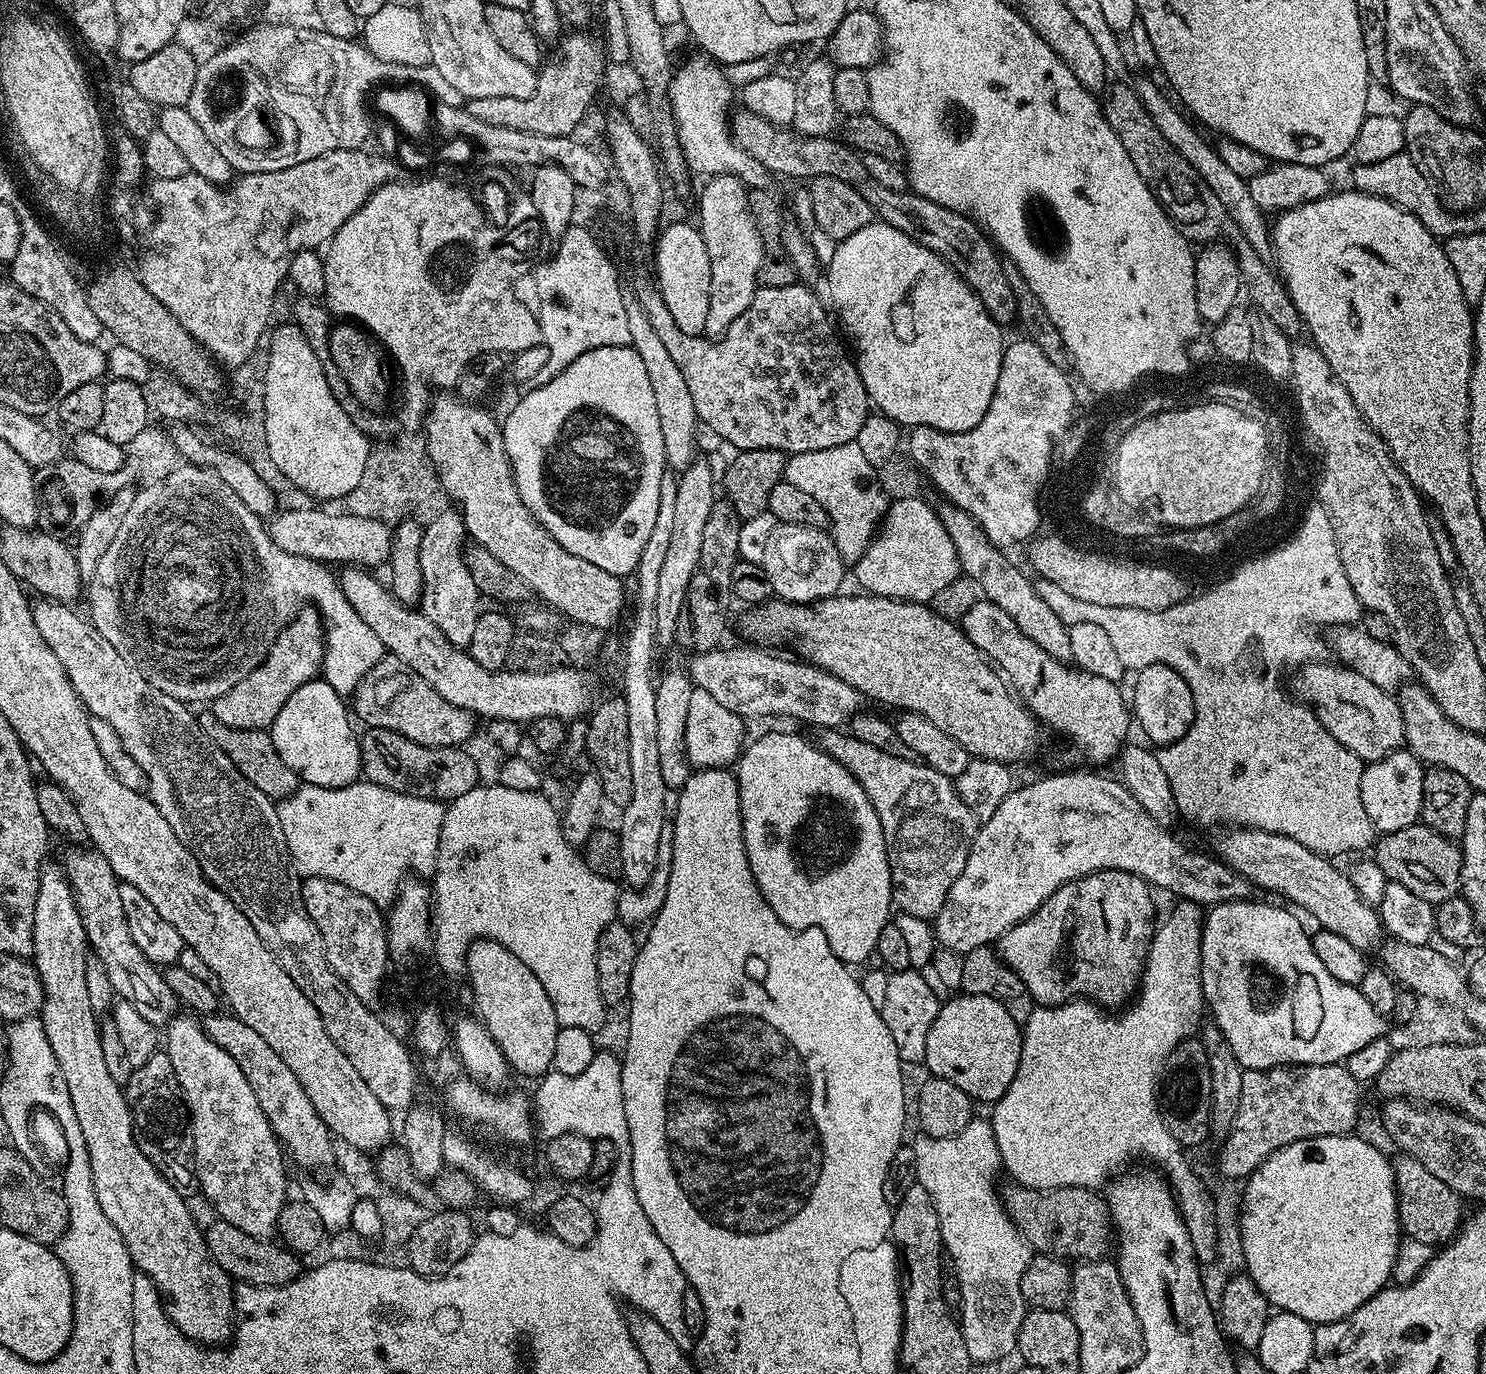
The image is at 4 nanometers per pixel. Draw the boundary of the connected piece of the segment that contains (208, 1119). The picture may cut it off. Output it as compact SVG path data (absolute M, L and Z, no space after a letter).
M180 1019L167 1025L166 1051L190 1117L199 1191L204 1191L219 1219L259 1240L271 1237L277 1231L280 1211L289 1195L282 1145L280 1141L272 1144L276 1136L274 1133L268 1136L270 1126L264 1128L266 1120L256 1120L258 1098L252 1100L254 1090L248 1092L250 1082L244 1084L246 1074L240 1076L238 1062L211 1040L203 1027L192 1028L190 1021Z

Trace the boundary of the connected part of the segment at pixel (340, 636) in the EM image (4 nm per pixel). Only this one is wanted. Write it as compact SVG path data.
M327 567L316 572L316 576L312 576L312 580L308 580L308 584L304 586L308 588L308 600L311 596L320 596L320 602L315 607L325 622L322 679L334 686L339 696L351 697L367 672L385 656L382 642L378 642L378 634L374 634L374 630L370 630L370 626L366 626L366 622L362 622L362 618L354 614L354 606L346 602L337 577L333 573L331 576Z

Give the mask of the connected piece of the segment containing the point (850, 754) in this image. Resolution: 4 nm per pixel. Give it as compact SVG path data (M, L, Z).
M828 730L823 736L824 751L833 756L839 764L846 766L846 770L850 770L854 778L858 778L874 810L878 810L878 822L882 822L882 834L888 847L895 907L900 912L914 914L914 918L931 921L942 910L950 886L954 886L958 874L962 874L962 866L966 866L966 858L978 831L976 815L956 793L955 783L949 777L938 774L938 770L927 768L925 764L894 758L894 754L886 754L883 750L877 750L875 746L869 746L867 742L858 742L858 738L844 730Z

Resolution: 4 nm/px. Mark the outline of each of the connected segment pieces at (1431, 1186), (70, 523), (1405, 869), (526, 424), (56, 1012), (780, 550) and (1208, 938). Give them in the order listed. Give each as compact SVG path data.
M1404 1154L1395 1161L1396 1173L1396 1201L1398 1202L1398 1214L1400 1226L1405 1237L1417 1239L1419 1242L1433 1246L1444 1246L1452 1241L1462 1227L1466 1211L1462 1205L1462 1197L1446 1182L1441 1182L1422 1166L1414 1157Z
M68 459L42 466L35 469L32 474L34 498L38 506L36 522L39 531L59 538L75 537L80 528L86 526L86 522L90 522L90 518L96 513L98 507L95 488L99 484L104 488L109 487L108 489L111 489L114 484L114 477L110 474L101 474L101 472L90 470L90 466L86 466L81 460Z
M1423 822L1414 823L1406 830L1381 835L1374 844L1374 858L1378 862L1378 866L1382 866L1382 870L1388 875L1391 883L1406 886L1406 890L1411 890L1413 894L1418 894L1418 898L1422 898L1434 906L1444 900L1449 900L1451 896L1460 892L1460 875L1464 862L1461 845L1455 839L1438 834Z
M601 346L574 358L568 366L561 370L552 381L546 382L532 394L526 394L516 400L512 413L503 417L504 449L512 464L512 476L518 486L518 494L522 494L522 502L530 510L530 514L544 529L554 537L570 554L578 554L578 558L586 558L586 562L594 562L594 566L602 566L610 574L621 578L631 577L638 566L638 558L642 558L642 549L650 534L654 531L654 517L658 515L658 490L662 486L662 478L666 475L664 463L664 447L662 446L662 426L658 426L658 409L654 403L654 390L650 386L650 378L646 375L646 365L631 346Z
M45 867L40 874L38 902L34 906L34 950L32 951L32 956L34 957L36 972L40 975L40 981L44 987L44 1006L38 1019L44 1024L46 1038L50 1038L50 1050L54 1050L54 1058L58 1058L58 1070L62 1070L62 1076L66 1078L66 1084L70 1090L70 1102L74 1106L74 1114L78 1118L78 1126L82 1130L82 1138L86 1142L86 1150L90 1158L90 1174L94 1178L94 1194L98 1194L98 1206L102 1206L102 1214L106 1214L106 1218L110 1218L110 1222L114 1222L118 1234L122 1234L122 1238L128 1247L128 1252L132 1256L133 1265L139 1271L147 1274L153 1284L156 1285L157 1292L166 1301L168 1317L172 1319L178 1331L187 1340L195 1340L201 1346L227 1345L234 1335L234 1317L236 1315L234 1281L231 1276L226 1274L226 1270L222 1270L222 1266L218 1266L218 1262L214 1262L214 1258L210 1258L201 1225L196 1225L196 1220L192 1217L191 1210L188 1209L187 1203L189 1201L185 1197L180 1196L178 1190L174 1190L174 1186L170 1186L170 1182L166 1182L162 1178L160 1171L153 1166L150 1158L146 1158L146 1154L142 1154L142 1150L138 1146L136 1135L132 1129L132 1106L128 1102L125 1089L118 1082L114 1082L114 1077L108 1073L106 1057L102 1055L102 1042L100 1041L101 1027L98 1025L98 1017L94 1014L94 1010L90 1010L90 1001L88 1001L86 991L86 962L88 961L89 955L90 949L88 939L86 938L86 930L82 926L82 918L78 914L76 897L68 881L68 877L64 875L63 867Z
M777 523L774 534L770 534L770 539L766 542L766 554L762 554L762 564L766 570L766 578L770 578L773 593L781 601L794 604L810 604L837 595L841 591L840 583L844 580L846 568L846 561L838 554L838 546L825 529L782 523Z
M1252 899L1227 900L1225 904L1209 907L1200 943L1202 946L1202 970L1200 973L1202 974L1204 1003L1207 1011L1209 1013L1212 1011L1211 1019L1222 1030L1222 1034L1226 1034L1226 1042L1230 1042L1230 1046L1243 1068L1278 1068L1290 1064L1338 1064L1347 1061L1348 1056L1354 1054L1354 1050L1362 1050L1362 1046L1366 1046L1366 1042L1381 1039L1385 1035L1385 1017L1378 1015L1374 1006L1370 1006L1370 1002L1366 1002L1366 998L1362 998L1357 985L1338 982L1338 978L1334 978L1334 974L1330 974L1330 970L1326 970L1326 966L1322 966L1318 954L1314 954L1312 936L1309 933L1304 933L1304 928L1300 925L1299 918L1301 919L1301 917L1287 907L1284 909L1279 908L1276 904L1259 904L1258 901Z

